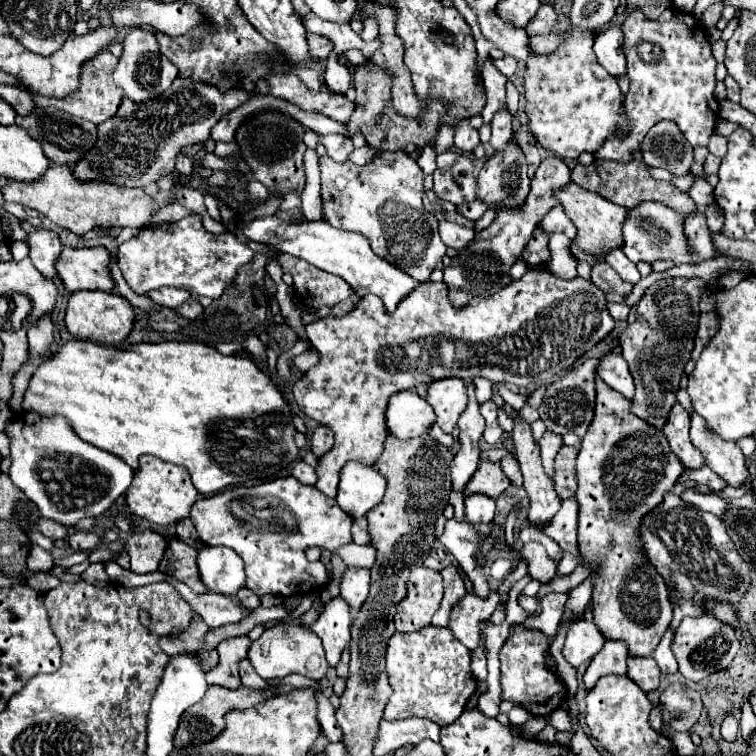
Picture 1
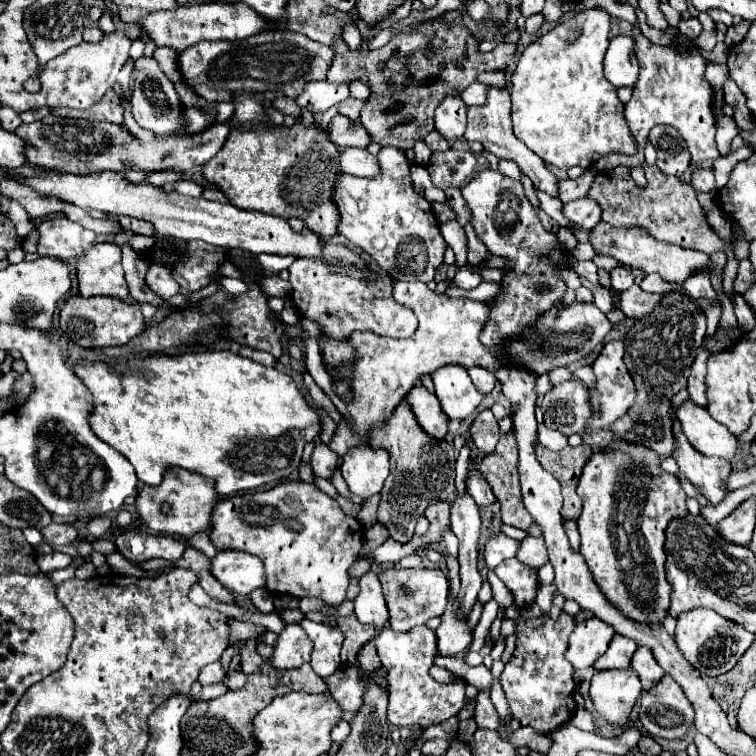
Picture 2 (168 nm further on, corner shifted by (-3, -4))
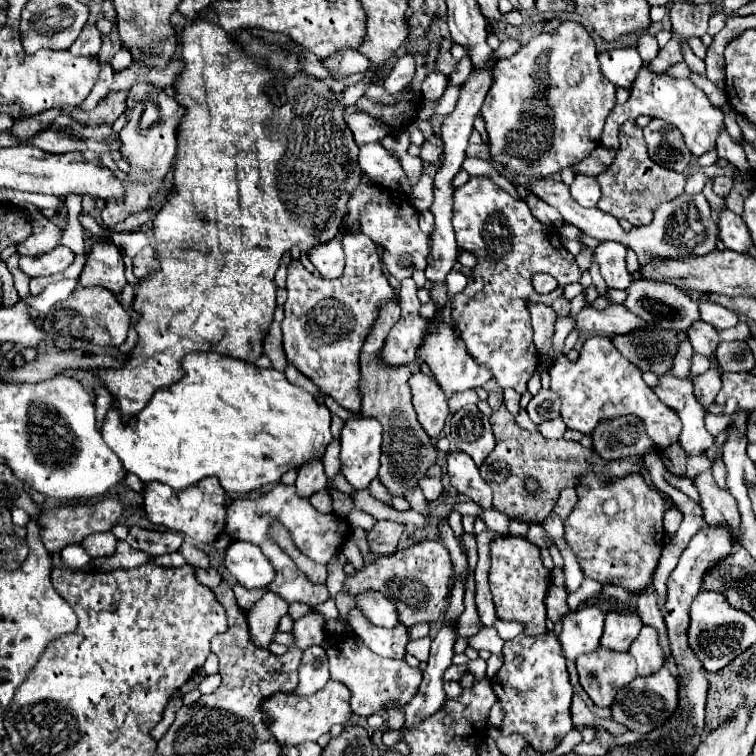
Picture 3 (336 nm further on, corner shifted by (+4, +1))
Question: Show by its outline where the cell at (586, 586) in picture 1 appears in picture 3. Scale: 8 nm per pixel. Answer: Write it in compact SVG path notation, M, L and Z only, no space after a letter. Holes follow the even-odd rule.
M554 631L536 637L518 635L504 643L502 653L504 665L492 677L492 687L504 709L502 733L522 733L534 749L554 749L574 729L570 719L572 685L558 635Z

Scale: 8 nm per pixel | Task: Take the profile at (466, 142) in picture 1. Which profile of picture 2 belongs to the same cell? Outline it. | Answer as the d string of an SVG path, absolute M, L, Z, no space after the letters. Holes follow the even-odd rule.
M445 96L443 104L435 110L435 130L451 140L451 138L463 138L467 126L467 106L457 96Z

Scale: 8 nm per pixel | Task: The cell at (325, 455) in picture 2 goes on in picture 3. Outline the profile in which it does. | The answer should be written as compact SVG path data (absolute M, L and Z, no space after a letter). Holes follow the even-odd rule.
M312 459L312 461L304 463L298 469L298 479L294 485L300 491L300 495L304 495L304 497L310 497L318 489L326 489L328 477L324 473L324 463L320 459Z

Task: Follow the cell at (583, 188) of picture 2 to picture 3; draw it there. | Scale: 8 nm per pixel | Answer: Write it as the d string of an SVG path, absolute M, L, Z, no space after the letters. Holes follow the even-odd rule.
M596 147L596 151L592 151L592 155L582 159L580 163L576 163L572 167L572 171L574 171L574 175L596 177L612 163L614 155L616 155L616 151L604 151L604 147Z

